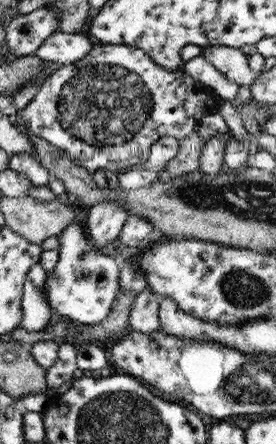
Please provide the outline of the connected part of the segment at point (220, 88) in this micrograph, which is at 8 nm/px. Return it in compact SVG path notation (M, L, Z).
M199 55L193 60L188 60L182 68L195 81L201 83L204 89L215 92L221 99L234 101L234 98L236 98L239 84L220 73L204 56Z

